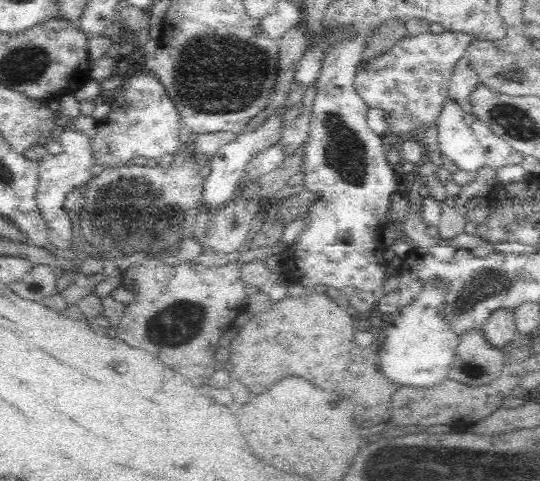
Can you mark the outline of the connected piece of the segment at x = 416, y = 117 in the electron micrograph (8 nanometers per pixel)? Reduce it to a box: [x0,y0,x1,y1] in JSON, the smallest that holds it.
[353,30,473,137]

